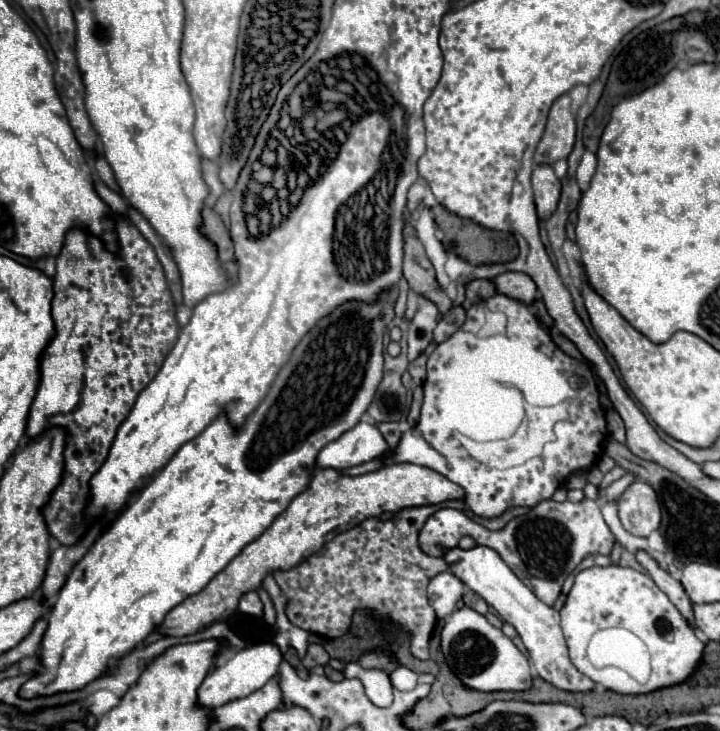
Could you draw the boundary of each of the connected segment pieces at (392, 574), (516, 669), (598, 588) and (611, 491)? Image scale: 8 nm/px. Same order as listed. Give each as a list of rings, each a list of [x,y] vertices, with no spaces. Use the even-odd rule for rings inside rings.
[[[424,505],[398,511],[398,519],[382,521],[378,517],[370,517],[336,535],[330,543],[326,543],[332,547],[320,549],[298,567],[290,571],[276,571],[274,579],[288,597],[286,615],[290,623],[308,633],[336,639],[348,633],[352,625],[352,621],[342,617],[342,613],[368,607],[374,609],[378,617],[388,617],[412,633],[412,655],[426,661],[428,639],[434,629],[434,609],[428,603],[426,585],[432,577],[448,569],[444,559],[430,557],[418,547],[420,527],[434,511],[436,505]]]
[[[462,607],[446,617],[446,625],[442,629],[442,653],[450,671],[464,683],[466,689],[474,691],[526,691],[532,687],[532,671],[528,659],[518,651],[518,647],[494,625],[486,621],[484,615],[476,613],[470,607]]]
[[[608,565],[608,567],[590,567],[580,571],[576,575],[576,581],[572,585],[572,591],[568,593],[564,607],[560,609],[560,617],[562,617],[562,631],[570,649],[570,661],[574,663],[574,667],[586,677],[590,677],[594,683],[602,685],[604,689],[622,695],[650,693],[660,687],[682,683],[700,665],[704,653],[704,643],[696,637],[694,629],[672,605],[668,595],[656,587],[650,575],[640,573],[632,567]],[[606,627],[624,627],[646,643],[652,655],[652,673],[648,683],[640,685],[622,669],[614,669],[614,667],[596,669],[594,665],[590,665],[586,657],[588,641],[596,631]]]
[[[626,473],[622,479],[614,481],[610,487],[600,489],[600,501],[602,501],[602,503],[608,503],[608,501],[618,499],[618,497],[624,493],[624,489],[626,489],[628,485],[632,485],[634,481],[638,481],[638,477],[636,477],[636,475],[632,475],[632,473]]]

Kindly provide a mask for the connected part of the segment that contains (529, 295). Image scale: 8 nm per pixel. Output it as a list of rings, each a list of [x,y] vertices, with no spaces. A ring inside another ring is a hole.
[[[510,271],[510,273],[496,275],[492,281],[496,285],[496,293],[500,293],[500,295],[508,295],[510,299],[516,299],[526,305],[530,305],[534,301],[536,285],[526,273]]]

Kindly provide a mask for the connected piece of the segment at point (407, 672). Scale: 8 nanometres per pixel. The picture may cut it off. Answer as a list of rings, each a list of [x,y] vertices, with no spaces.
[[[396,667],[390,673],[390,681],[398,691],[410,691],[418,685],[418,675],[408,667]]]

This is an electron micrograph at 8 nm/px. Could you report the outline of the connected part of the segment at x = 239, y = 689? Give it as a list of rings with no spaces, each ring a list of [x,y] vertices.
[[[260,643],[260,645],[252,645],[238,651],[232,659],[228,659],[226,665],[218,667],[214,673],[210,673],[202,681],[202,685],[198,687],[198,705],[206,711],[212,711],[216,707],[230,703],[232,699],[248,697],[252,691],[258,691],[270,677],[278,673],[280,661],[282,661],[282,653],[272,643]]]

